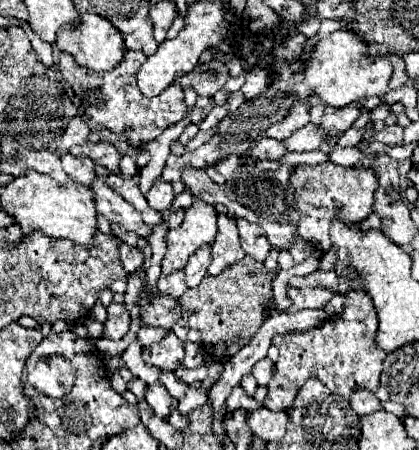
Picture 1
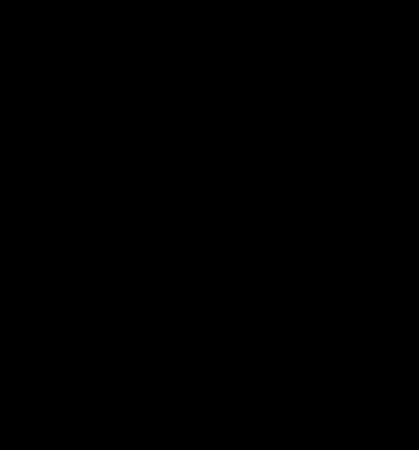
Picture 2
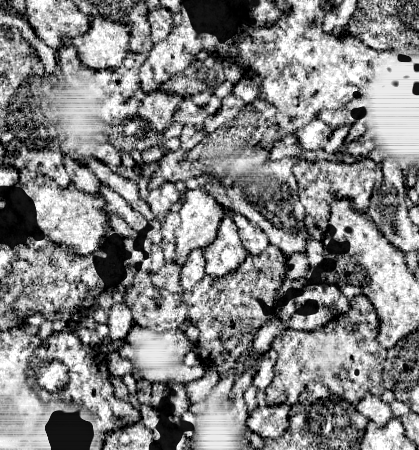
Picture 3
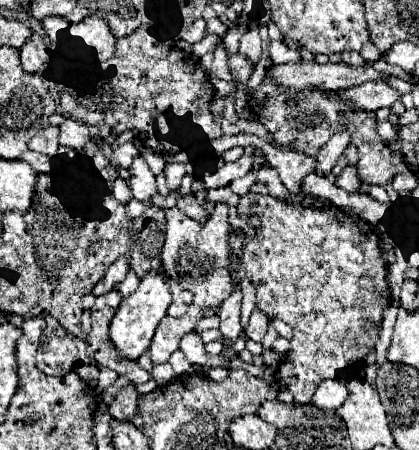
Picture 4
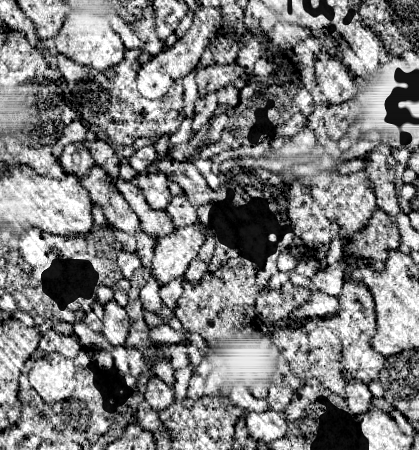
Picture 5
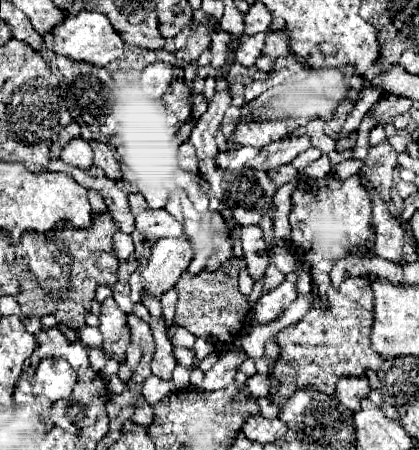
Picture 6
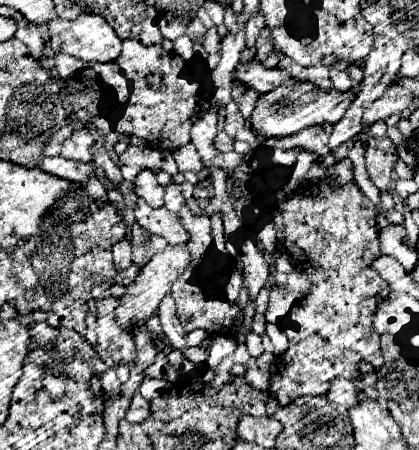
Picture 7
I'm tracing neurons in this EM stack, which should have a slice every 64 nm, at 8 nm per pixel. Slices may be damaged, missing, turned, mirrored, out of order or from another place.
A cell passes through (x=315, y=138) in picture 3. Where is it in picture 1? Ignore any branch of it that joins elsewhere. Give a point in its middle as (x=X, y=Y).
(x=311, y=139)

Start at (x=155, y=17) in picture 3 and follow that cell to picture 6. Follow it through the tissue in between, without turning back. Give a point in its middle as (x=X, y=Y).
(x=174, y=12)

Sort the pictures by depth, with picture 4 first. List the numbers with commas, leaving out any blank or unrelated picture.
4, 7, 6, 5, 1, 3

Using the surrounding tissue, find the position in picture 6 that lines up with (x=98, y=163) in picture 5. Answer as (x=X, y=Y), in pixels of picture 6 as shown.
(x=98, y=163)

